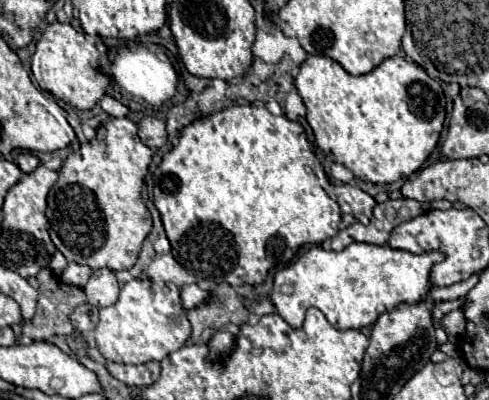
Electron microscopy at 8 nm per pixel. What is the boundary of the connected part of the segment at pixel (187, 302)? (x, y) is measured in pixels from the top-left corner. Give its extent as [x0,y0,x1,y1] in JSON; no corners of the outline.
[182,285,208,309]

